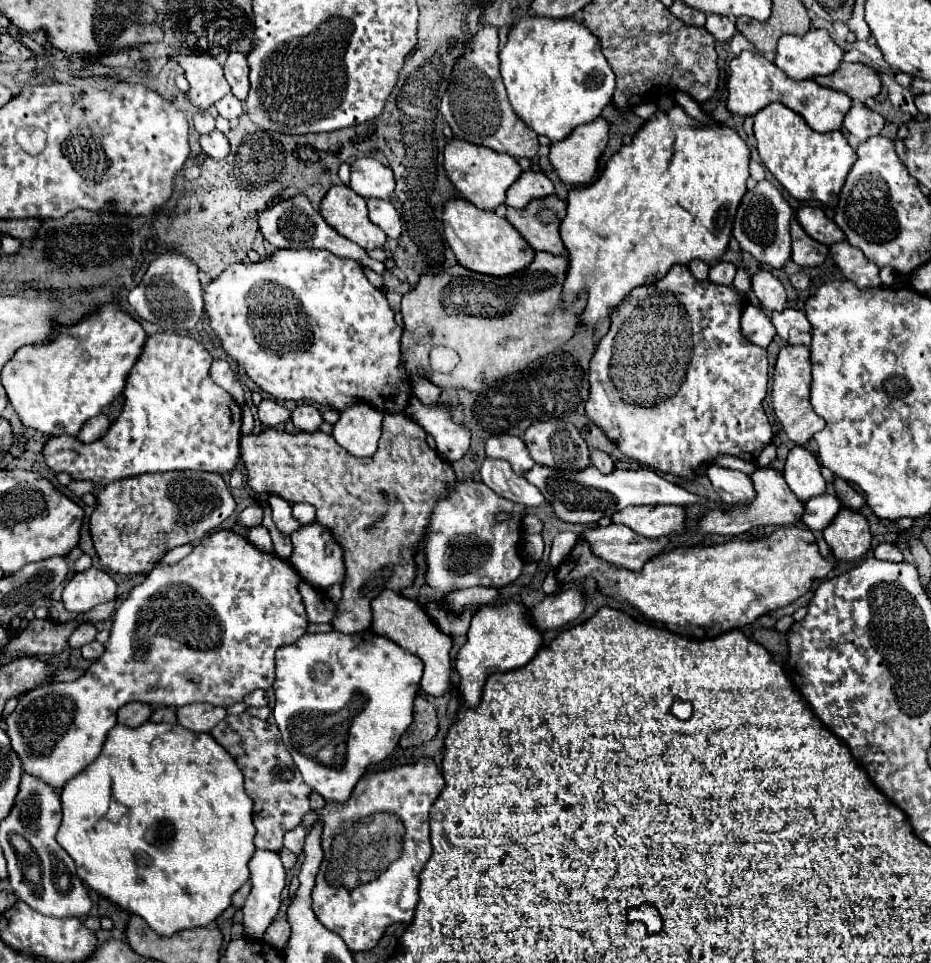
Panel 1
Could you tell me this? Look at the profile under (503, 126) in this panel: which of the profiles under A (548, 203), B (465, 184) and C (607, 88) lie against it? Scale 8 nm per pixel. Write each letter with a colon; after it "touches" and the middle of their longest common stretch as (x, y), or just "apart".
A: apart
B: touches (487, 146)
C: touches (509, 101)

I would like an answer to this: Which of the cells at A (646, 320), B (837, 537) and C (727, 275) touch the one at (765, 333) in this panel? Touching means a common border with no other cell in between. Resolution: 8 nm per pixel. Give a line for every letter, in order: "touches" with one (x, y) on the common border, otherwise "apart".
A: touches (742, 332)
B: apart
C: apart

